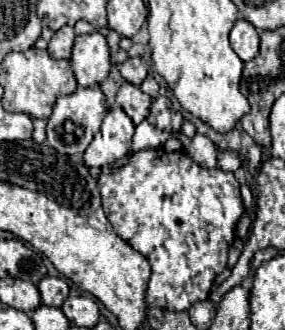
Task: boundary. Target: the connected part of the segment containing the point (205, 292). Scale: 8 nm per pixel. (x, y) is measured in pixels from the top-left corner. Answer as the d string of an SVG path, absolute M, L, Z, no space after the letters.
M155 148L135 152L127 166L111 174L101 174L97 184L105 216L113 224L115 232L151 264L153 274L145 294L147 304L161 306L165 310L189 310L195 302L207 300L213 280L227 268L229 244L235 238L235 226L243 214L239 182L233 172L201 168L185 152L167 154Z

